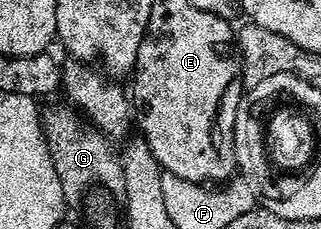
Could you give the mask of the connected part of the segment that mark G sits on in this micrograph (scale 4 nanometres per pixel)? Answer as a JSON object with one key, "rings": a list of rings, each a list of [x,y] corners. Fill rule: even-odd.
{"rings":[[[52,104],[48,109],[44,108],[42,123],[50,158],[54,162],[54,170],[58,170],[58,178],[62,182],[65,201],[69,205],[78,203],[91,184],[105,188],[116,198],[123,197],[126,178],[121,153],[117,149],[116,152],[112,149],[113,141],[99,128],[85,123],[81,113],[75,107],[64,104]]]}

